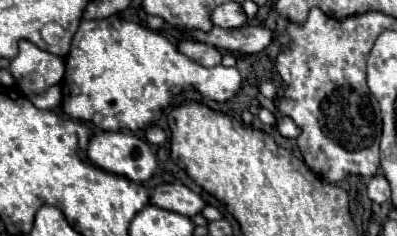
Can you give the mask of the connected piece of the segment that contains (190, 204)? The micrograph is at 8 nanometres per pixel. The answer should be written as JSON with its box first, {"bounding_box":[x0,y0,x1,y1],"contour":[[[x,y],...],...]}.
{"bounding_box":[152,184,206,216],"contour":[[[162,184],[152,190],[152,204],[184,214],[184,216],[196,216],[202,212],[206,202],[200,194],[190,190],[184,184]]]}

